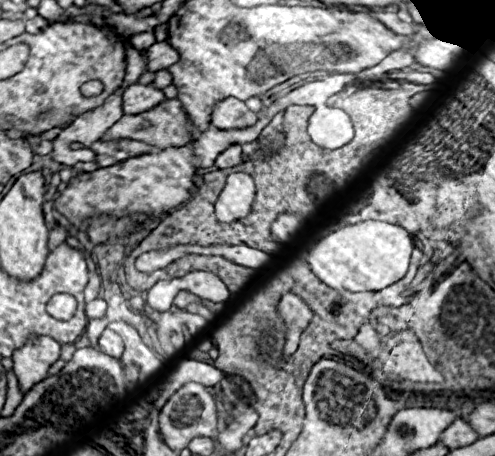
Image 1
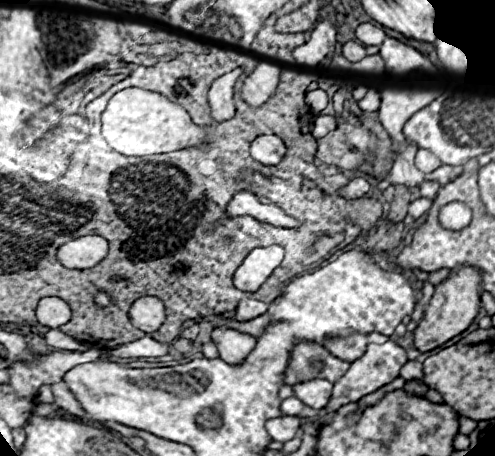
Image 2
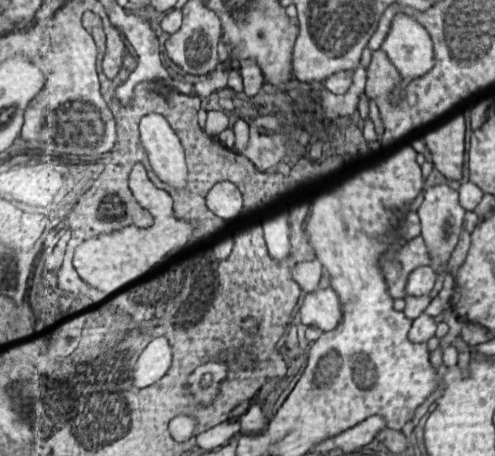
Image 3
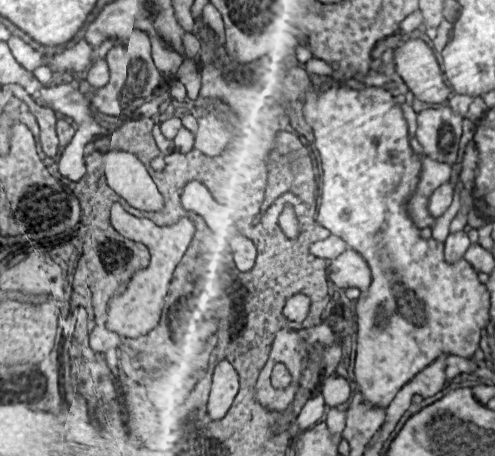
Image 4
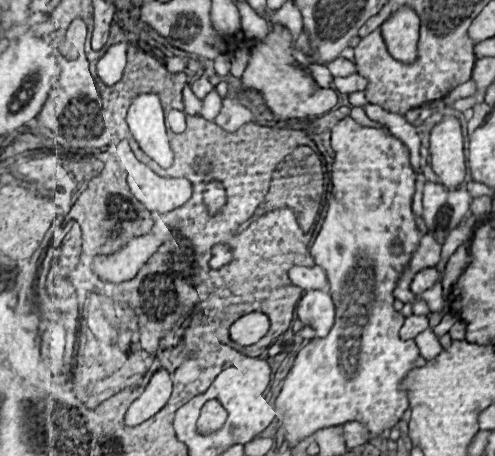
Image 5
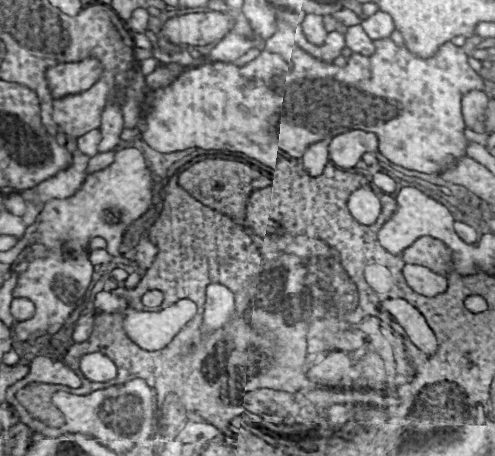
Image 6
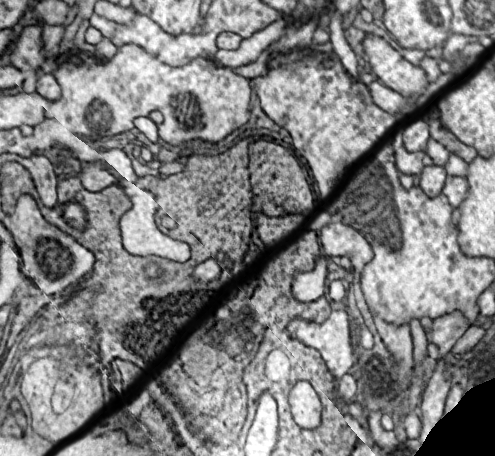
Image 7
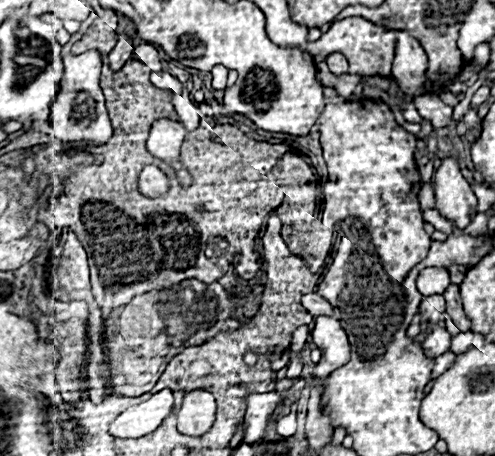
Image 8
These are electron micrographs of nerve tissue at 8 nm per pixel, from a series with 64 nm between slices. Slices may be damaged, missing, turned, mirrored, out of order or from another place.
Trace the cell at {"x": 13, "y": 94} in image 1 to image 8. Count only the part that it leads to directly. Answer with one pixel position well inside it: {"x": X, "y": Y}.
{"x": 494, "y": 294}

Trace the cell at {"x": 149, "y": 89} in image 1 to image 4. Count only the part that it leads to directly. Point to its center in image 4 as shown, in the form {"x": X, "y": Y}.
{"x": 443, "y": 196}

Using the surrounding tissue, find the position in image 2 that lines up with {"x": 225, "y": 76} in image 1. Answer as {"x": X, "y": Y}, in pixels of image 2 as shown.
{"x": 229, "y": 387}

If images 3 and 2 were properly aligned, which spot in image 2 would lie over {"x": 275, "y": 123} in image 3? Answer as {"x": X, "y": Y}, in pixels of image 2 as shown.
{"x": 356, "y": 139}

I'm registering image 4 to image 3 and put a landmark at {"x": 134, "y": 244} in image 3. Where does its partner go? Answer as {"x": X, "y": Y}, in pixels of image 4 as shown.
{"x": 142, "y": 281}

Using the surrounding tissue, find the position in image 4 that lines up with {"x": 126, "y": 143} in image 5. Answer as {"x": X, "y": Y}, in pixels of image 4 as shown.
{"x": 118, "y": 207}

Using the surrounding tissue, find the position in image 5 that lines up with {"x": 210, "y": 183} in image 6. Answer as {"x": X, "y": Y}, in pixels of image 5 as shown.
{"x": 297, "y": 175}

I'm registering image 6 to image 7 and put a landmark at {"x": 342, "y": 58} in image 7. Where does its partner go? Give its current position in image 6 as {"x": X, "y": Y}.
{"x": 175, "y": 59}

